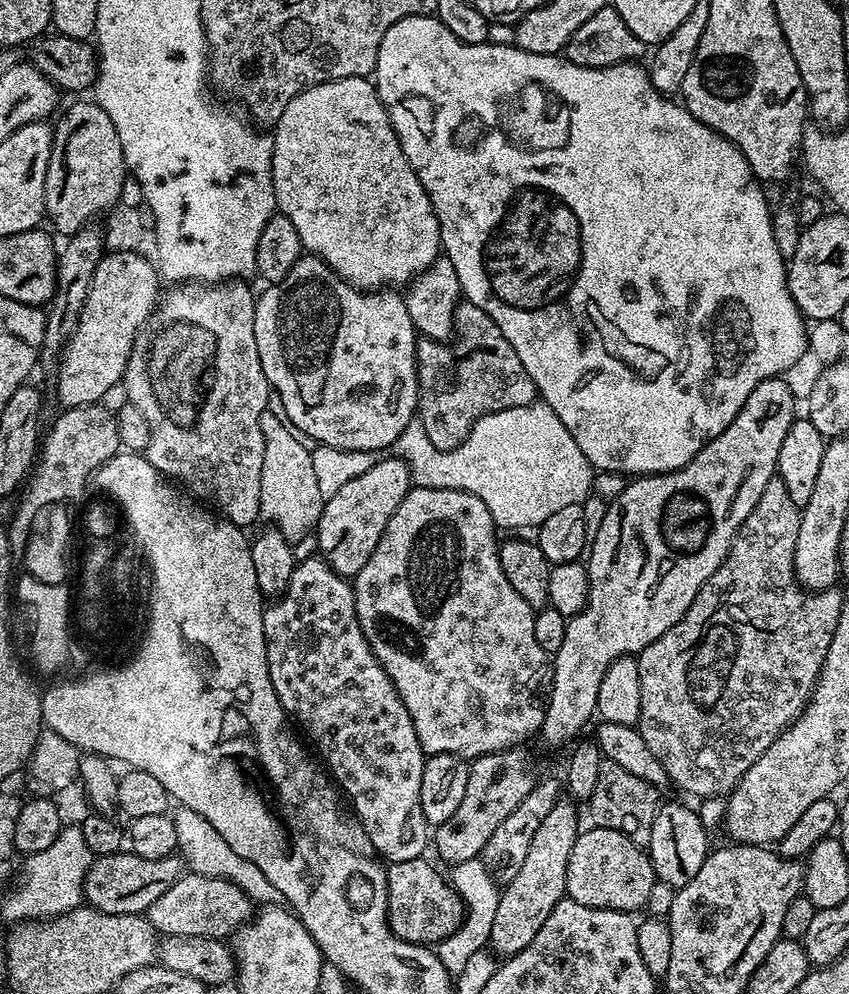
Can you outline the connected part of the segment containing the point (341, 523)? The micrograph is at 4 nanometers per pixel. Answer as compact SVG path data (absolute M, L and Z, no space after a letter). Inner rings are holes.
M399 458L392 460L377 459L362 474L350 478L338 494L324 500L324 509L314 529L319 555L332 569L345 578L354 578L366 566L378 538L386 530L386 522L398 510L402 498L406 498L408 489L413 487L412 475L408 463Z

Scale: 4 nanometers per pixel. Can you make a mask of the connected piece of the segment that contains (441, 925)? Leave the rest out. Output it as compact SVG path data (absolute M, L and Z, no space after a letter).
M428 858L388 864L388 924L398 938L411 944L435 946L460 929L465 906L451 883Z

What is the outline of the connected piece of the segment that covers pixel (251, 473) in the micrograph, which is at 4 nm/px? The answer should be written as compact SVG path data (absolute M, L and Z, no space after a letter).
M184 282L169 287L134 338L122 389L127 403L138 406L150 422L146 455L160 475L183 486L231 524L247 529L260 518L263 434L259 418L270 408L270 389L254 342L256 296L244 284Z

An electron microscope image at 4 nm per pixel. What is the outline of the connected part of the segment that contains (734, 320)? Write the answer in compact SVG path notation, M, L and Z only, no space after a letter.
M435 14L407 16L394 22L394 26L390 26L390 30L386 30L386 34L378 46L378 62L374 73L376 93L394 126L398 142L402 146L414 174L418 174L418 182L422 182L422 186L434 206L434 214L440 223L442 252L450 262L454 262L454 270L458 270L458 282L463 299L467 303L477 304L479 308L486 310L486 314L490 314L490 318L494 318L494 326L498 326L498 330L502 330L502 334L506 334L506 342L510 342L510 346L514 346L514 354L518 354L522 366L526 366L526 374L530 374L539 399L548 404L550 410L554 410L554 414L558 414L558 418L562 418L562 426L566 426L566 430L570 430L570 434L574 434L574 442L578 442L578 450L582 450L582 454L586 454L593 469L601 472L622 472L629 478L656 476L659 472L673 472L691 462L711 440L718 438L718 434L722 434L722 430L726 430L730 426L730 422L734 422L738 410L742 410L746 398L750 398L750 394L754 390L754 386L758 386L758 382L779 377L784 374L787 368L794 367L808 352L809 329L806 327L806 318L798 310L788 289L788 266L786 258L778 250L778 242L774 242L774 230L772 229L774 212L768 207L764 197L765 185L757 180L756 175L750 170L750 162L746 162L742 150L738 150L738 146L734 146L734 142L730 142L722 134L710 130L710 126L698 122L698 118L694 118L694 114L690 114L683 103L676 101L675 104L675 99L672 96L662 95L653 86L652 79L648 76L647 67L636 62L629 62L605 68L587 68L564 59L560 54L554 56L530 54L511 43L508 44L495 44L495 42L467 44L454 38L454 34L450 34L450 30L446 30L446 26Z

